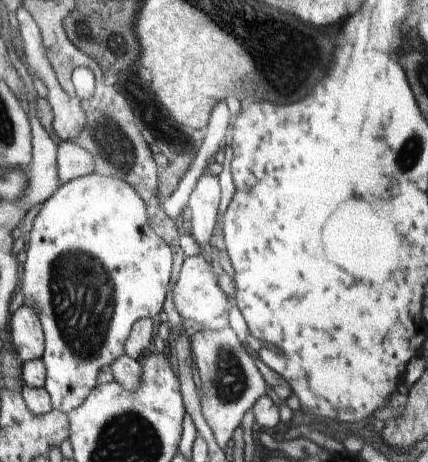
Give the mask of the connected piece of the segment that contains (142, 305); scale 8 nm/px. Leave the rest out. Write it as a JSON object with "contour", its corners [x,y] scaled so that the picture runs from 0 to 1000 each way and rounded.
{"contour":[[[210,377],[201,383],[171,387],[143,400],[119,429],[112,429],[79,481],[75,498],[61,506],[61,535],[56,537],[65,558],[47,574],[47,606],[42,628],[56,636],[56,660],[72,665],[93,693],[100,723],[105,725],[105,766],[96,777],[103,788],[107,820],[100,838],[119,864],[124,887],[159,894],[185,883],[206,859],[206,853],[227,835],[227,812],[234,797],[257,790],[273,773],[292,766],[292,742],[304,725],[313,697],[339,686],[357,688],[369,680],[381,682],[381,665],[400,615],[404,584],[404,543],[379,515],[371,515],[343,476],[341,446],[308,403],[278,387],[243,383],[241,379]]]}

